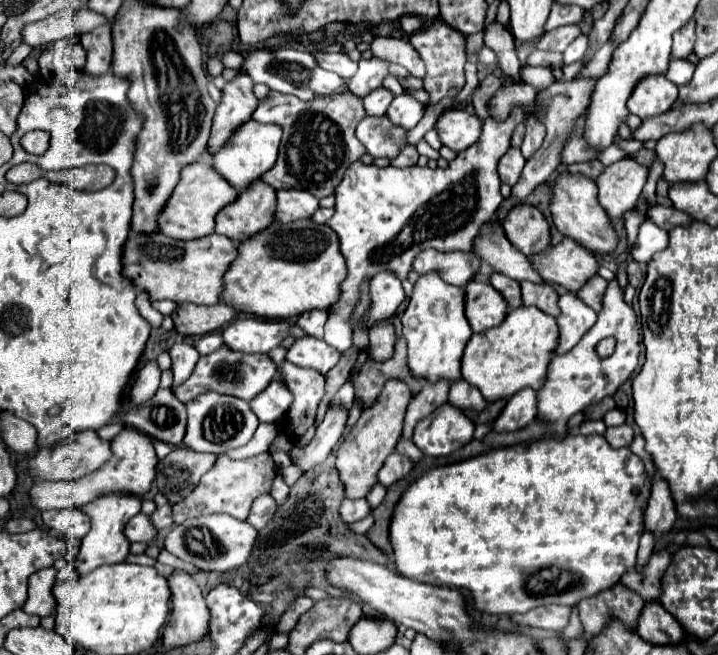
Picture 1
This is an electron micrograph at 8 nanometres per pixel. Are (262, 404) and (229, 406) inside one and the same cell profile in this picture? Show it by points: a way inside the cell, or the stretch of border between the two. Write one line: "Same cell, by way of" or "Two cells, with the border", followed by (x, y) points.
Two cells, with the border (249, 402), (250, 407), (253, 409), (254, 415), (258, 417), (259, 424)

